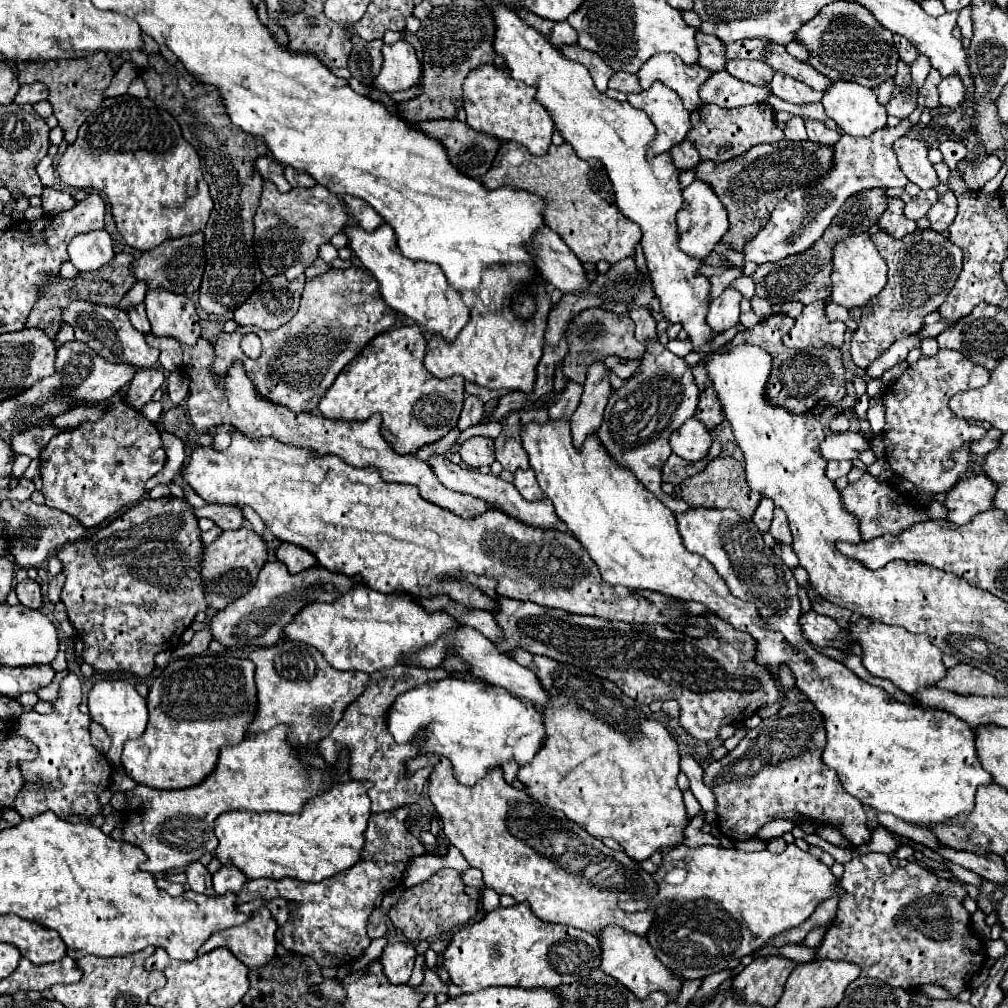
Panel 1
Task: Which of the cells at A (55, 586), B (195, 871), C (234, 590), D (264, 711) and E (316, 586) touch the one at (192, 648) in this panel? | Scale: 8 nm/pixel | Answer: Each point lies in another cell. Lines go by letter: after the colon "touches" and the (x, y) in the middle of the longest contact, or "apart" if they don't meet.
A: apart
B: apart
C: apart
D: apart
E: touches (208, 630)

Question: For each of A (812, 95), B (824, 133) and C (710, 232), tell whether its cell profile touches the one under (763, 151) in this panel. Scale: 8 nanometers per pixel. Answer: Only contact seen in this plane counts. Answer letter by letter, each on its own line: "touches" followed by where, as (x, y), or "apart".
A: apart
B: touches (820, 142)
C: touches (720, 202)

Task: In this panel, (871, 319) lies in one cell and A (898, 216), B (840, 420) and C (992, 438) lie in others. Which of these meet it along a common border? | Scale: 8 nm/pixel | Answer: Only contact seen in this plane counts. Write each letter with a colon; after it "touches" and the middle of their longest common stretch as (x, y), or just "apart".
A: touches (897, 238)
B: apart
C: apart

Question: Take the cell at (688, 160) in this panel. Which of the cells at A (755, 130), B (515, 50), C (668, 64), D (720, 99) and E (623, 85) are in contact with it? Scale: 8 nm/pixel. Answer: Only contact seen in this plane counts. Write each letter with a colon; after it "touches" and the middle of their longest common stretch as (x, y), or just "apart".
A: touches (695, 147)
B: touches (674, 162)
C: apart
D: apart
E: apart

